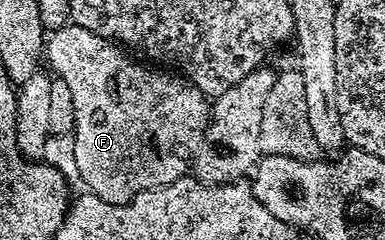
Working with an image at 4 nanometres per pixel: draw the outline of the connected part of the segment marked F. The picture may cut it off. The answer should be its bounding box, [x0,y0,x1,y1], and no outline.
[44,25,210,204]

